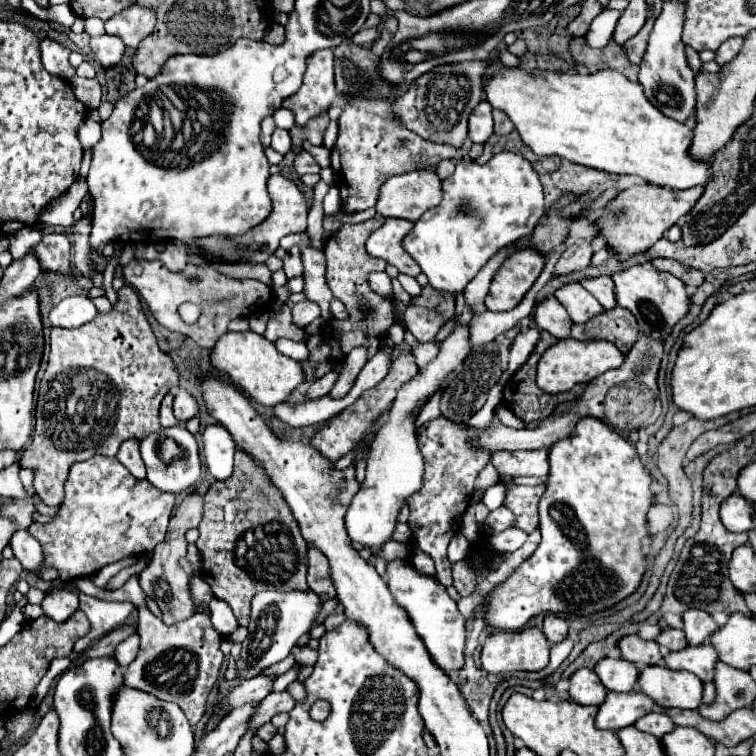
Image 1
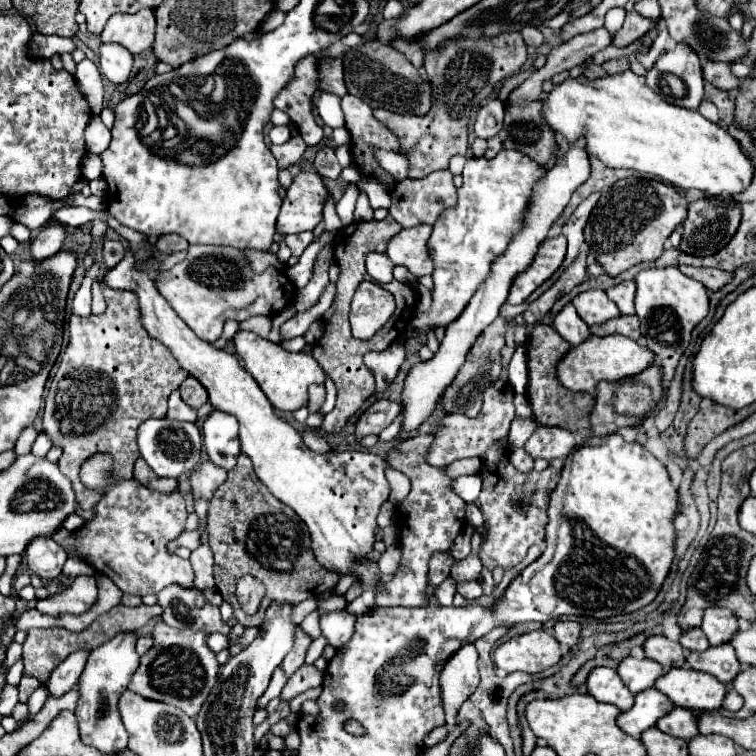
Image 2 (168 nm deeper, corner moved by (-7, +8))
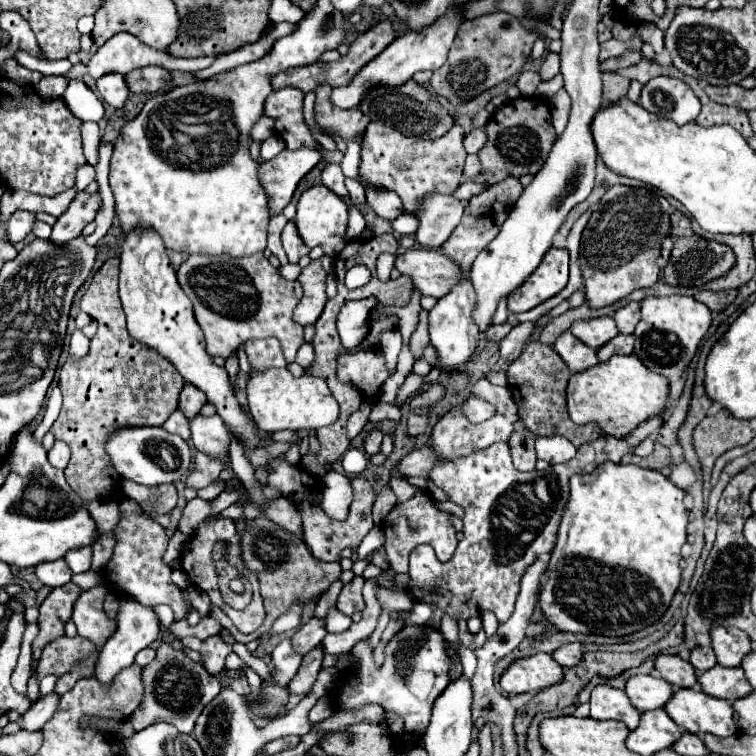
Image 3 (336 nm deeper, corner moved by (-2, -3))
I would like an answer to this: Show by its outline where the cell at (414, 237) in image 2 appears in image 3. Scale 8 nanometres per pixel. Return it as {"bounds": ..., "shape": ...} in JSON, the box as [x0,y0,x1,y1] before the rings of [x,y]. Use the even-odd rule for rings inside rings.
{"bounds":[396,249,464,299],"shape":[[[408,249],[404,255],[398,255],[396,269],[402,275],[412,277],[414,285],[420,287],[422,295],[432,295],[436,299],[448,295],[448,291],[464,275],[452,259],[436,249]]]}

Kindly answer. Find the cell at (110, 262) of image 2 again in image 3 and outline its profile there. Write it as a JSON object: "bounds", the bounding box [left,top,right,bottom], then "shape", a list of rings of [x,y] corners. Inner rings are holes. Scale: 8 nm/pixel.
{"bounds":[52,257,184,503],"shape":[[[118,257],[108,259],[86,289],[80,309],[98,321],[98,331],[90,339],[88,355],[78,363],[68,359],[58,375],[64,405],[52,431],[56,439],[66,441],[72,449],[72,459],[64,473],[68,485],[84,503],[94,499],[108,501],[120,491],[122,479],[104,451],[108,435],[126,425],[162,425],[178,409],[178,397],[184,387],[182,375],[172,369],[168,359],[128,335],[126,315],[118,297],[118,267]]]}

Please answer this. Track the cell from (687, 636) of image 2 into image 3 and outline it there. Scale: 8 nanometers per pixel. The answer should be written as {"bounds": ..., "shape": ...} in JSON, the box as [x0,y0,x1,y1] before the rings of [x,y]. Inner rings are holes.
{"bounds":[690,647,718,673],"shape":[[[696,647],[692,649],[690,653],[690,663],[694,665],[694,669],[700,673],[700,671],[708,671],[712,669],[718,659],[716,659],[716,653],[710,649],[710,647]]]}

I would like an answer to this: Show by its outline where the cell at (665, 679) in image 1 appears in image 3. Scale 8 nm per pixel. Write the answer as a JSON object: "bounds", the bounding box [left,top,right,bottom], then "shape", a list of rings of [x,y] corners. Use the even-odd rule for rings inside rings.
{"bounds":[666,689,738,737],"shape":[[[678,689],[666,705],[666,713],[688,733],[712,733],[716,737],[730,737],[738,731],[732,719],[732,703],[720,701],[702,691]]]}

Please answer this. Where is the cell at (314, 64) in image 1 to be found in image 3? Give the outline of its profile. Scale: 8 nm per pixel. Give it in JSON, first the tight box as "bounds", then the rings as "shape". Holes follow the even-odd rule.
{"bounds":[264,87,318,149],"shape":[[[284,87],[268,95],[264,113],[274,121],[274,131],[286,143],[286,149],[316,147],[318,143],[310,135],[302,117],[304,93],[294,87]]]}

